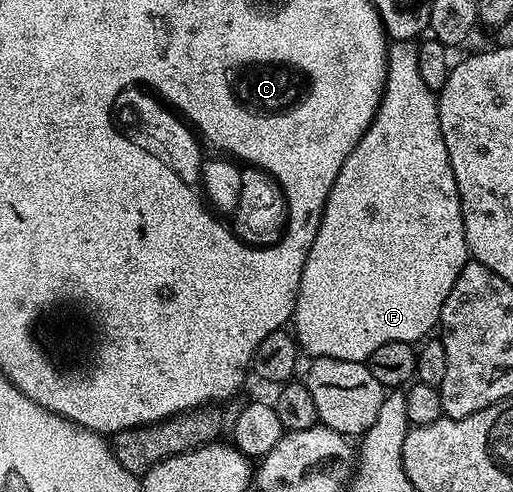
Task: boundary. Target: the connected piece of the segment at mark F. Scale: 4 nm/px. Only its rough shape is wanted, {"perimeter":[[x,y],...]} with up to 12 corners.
{"perimeter":[[411,39],[343,161],[291,327],[416,344],[470,262]]}

